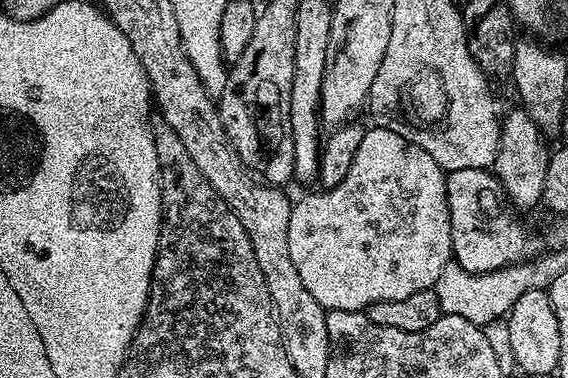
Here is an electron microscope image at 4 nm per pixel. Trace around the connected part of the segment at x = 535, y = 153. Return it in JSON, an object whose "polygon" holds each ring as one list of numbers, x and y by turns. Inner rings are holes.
{"polygon":[[515,106,508,113,503,113,500,121,500,141,498,142,498,154,496,155,496,163,494,165,494,175,503,187,504,195,507,203,513,209,532,208,535,204,539,205,542,201,542,185,546,179,546,162,548,161,548,153,550,144,547,144,545,133,534,122,534,118,530,118,527,107]]}

